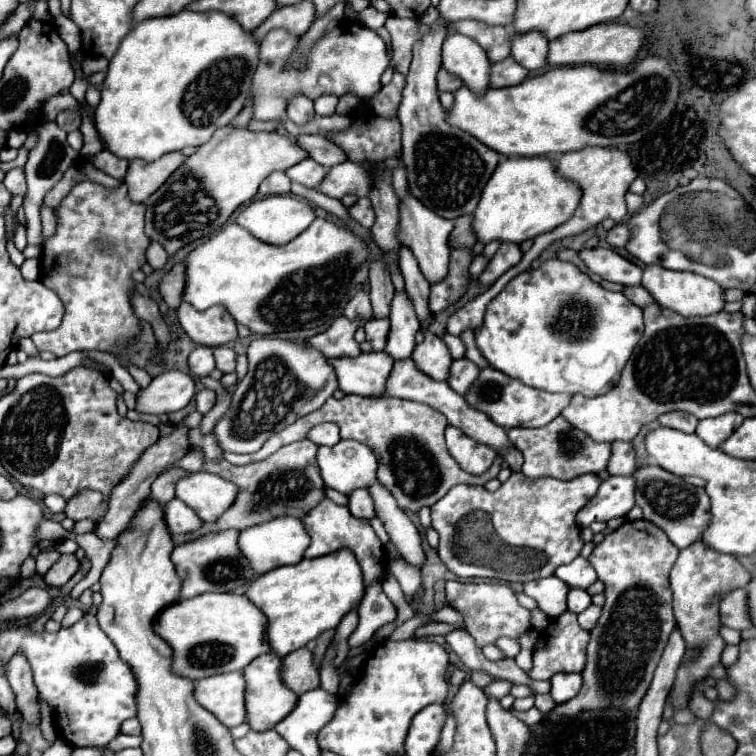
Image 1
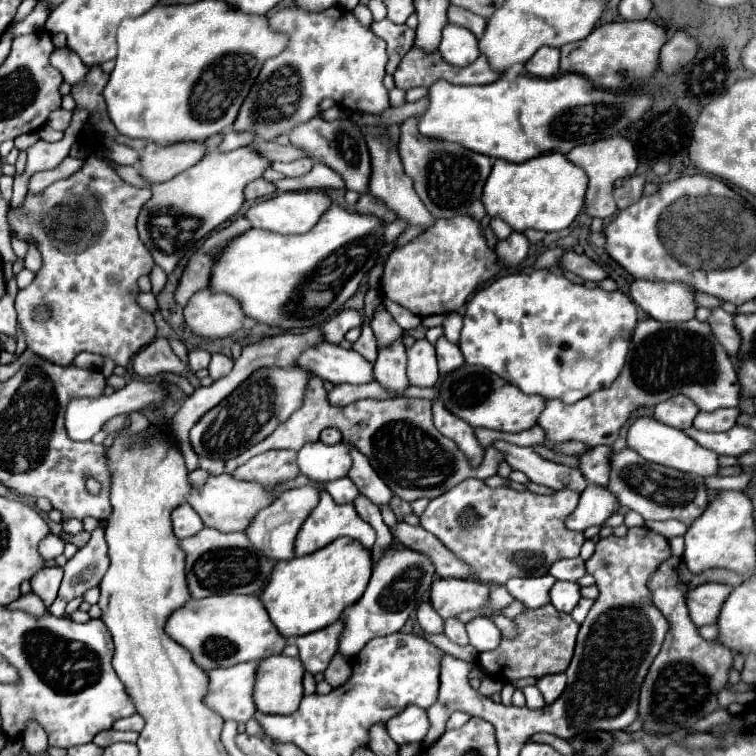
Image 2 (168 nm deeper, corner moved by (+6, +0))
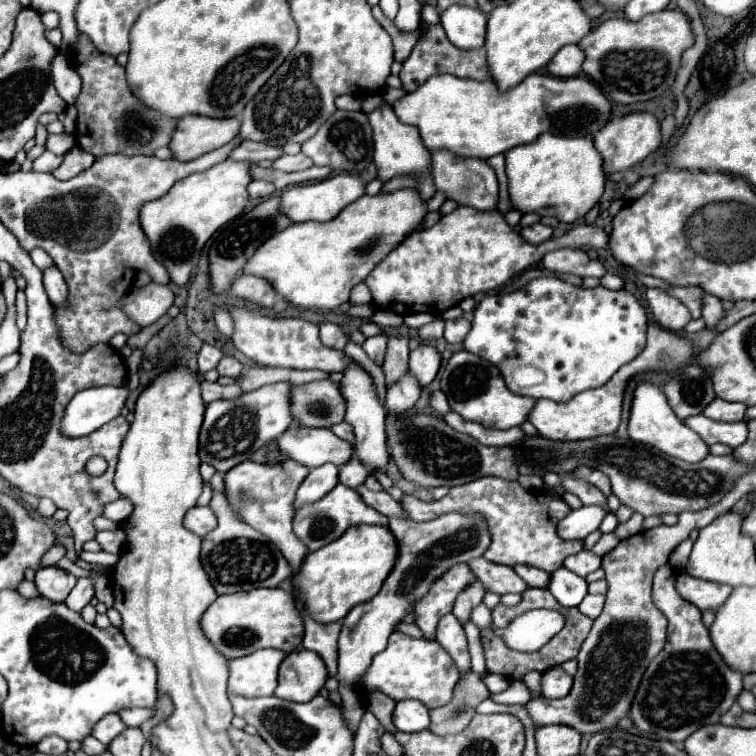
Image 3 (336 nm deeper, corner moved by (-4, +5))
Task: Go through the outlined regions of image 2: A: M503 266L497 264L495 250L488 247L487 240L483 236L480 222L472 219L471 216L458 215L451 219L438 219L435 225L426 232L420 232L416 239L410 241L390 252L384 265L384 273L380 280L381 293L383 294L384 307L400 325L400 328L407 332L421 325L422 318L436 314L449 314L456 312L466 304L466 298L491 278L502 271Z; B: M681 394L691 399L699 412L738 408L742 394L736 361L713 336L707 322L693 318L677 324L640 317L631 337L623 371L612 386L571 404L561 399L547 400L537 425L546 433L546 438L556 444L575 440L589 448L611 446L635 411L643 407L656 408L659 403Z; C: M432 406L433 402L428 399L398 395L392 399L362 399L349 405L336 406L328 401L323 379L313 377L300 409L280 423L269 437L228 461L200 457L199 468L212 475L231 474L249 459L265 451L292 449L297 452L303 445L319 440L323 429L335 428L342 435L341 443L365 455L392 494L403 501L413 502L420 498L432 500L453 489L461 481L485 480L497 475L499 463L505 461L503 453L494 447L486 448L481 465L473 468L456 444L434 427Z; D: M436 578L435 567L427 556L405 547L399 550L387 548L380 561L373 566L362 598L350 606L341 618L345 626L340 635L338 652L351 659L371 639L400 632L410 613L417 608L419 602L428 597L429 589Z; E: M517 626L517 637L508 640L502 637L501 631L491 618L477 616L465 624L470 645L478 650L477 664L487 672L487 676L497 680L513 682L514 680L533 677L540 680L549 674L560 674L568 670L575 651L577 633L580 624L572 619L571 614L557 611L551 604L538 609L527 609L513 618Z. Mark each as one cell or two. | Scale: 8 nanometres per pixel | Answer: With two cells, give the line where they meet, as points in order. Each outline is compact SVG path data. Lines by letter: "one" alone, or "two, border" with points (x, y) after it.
A: two, border (383, 296), (385, 295), (405, 306), (421, 318)
B: one
C: one
D: one
E: two, border (502, 637), (495, 648), (479, 653)

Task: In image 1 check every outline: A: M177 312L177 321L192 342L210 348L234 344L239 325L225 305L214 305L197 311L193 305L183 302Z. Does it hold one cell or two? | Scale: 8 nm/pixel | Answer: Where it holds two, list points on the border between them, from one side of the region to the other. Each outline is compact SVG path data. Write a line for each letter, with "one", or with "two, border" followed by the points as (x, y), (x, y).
A: one

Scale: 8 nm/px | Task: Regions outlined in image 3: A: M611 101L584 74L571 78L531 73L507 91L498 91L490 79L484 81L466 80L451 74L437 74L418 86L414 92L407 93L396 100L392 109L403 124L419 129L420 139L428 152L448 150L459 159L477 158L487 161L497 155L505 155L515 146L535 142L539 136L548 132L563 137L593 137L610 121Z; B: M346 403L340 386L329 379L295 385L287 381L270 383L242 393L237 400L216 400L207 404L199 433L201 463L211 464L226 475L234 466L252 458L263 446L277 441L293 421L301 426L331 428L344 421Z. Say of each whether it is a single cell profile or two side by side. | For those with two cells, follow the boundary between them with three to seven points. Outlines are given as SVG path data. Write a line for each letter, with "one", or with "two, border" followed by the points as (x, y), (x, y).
A: one
B: two, border (291, 384), (289, 412), (293, 420)

